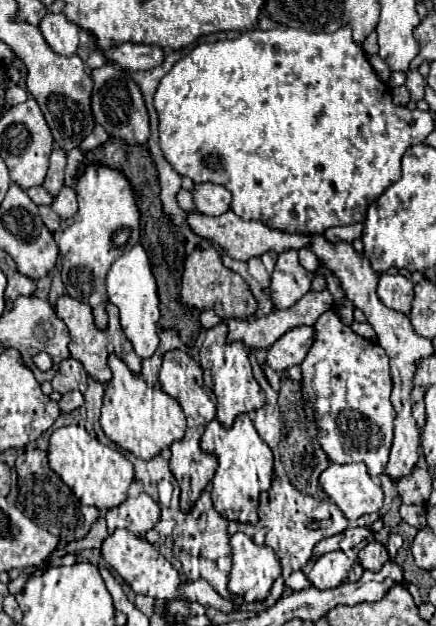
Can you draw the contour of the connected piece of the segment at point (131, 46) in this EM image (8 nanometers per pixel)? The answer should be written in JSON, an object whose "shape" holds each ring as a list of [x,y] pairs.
{"shape":[[[123,43],[123,47],[115,47],[109,51],[103,51],[109,61],[121,65],[125,71],[147,71],[163,63],[163,49],[157,45],[135,45],[135,43]]]}

